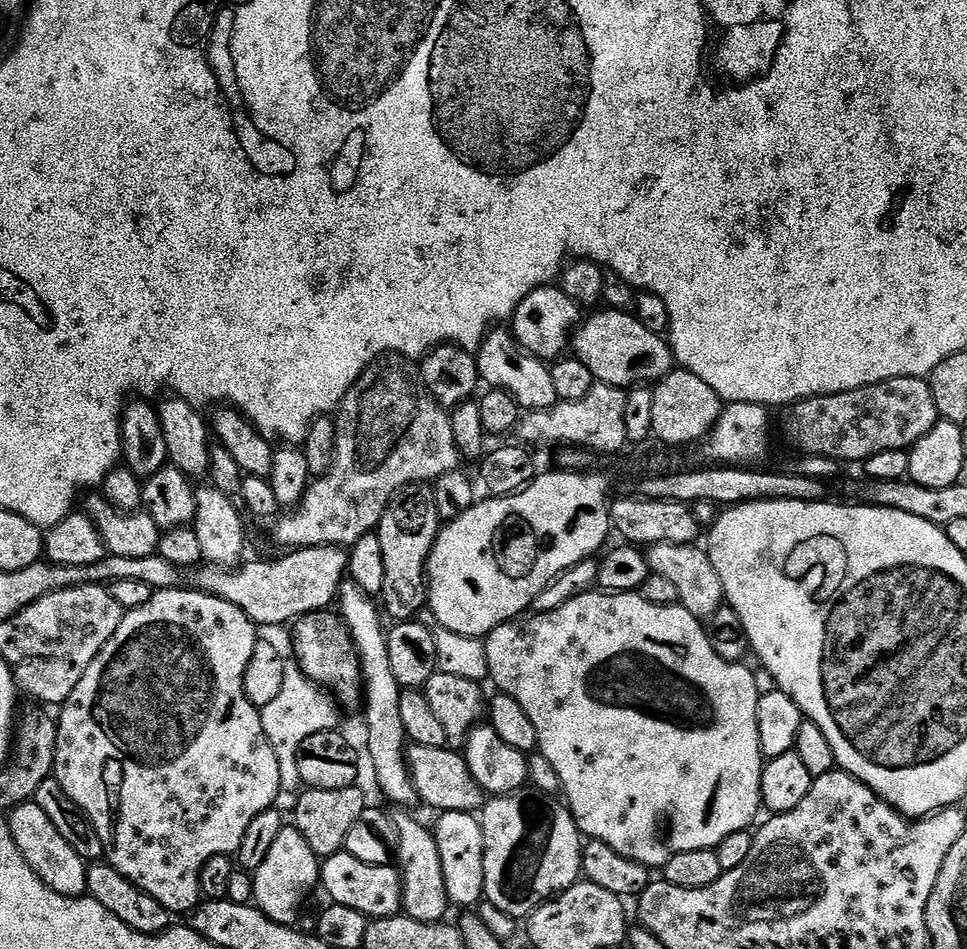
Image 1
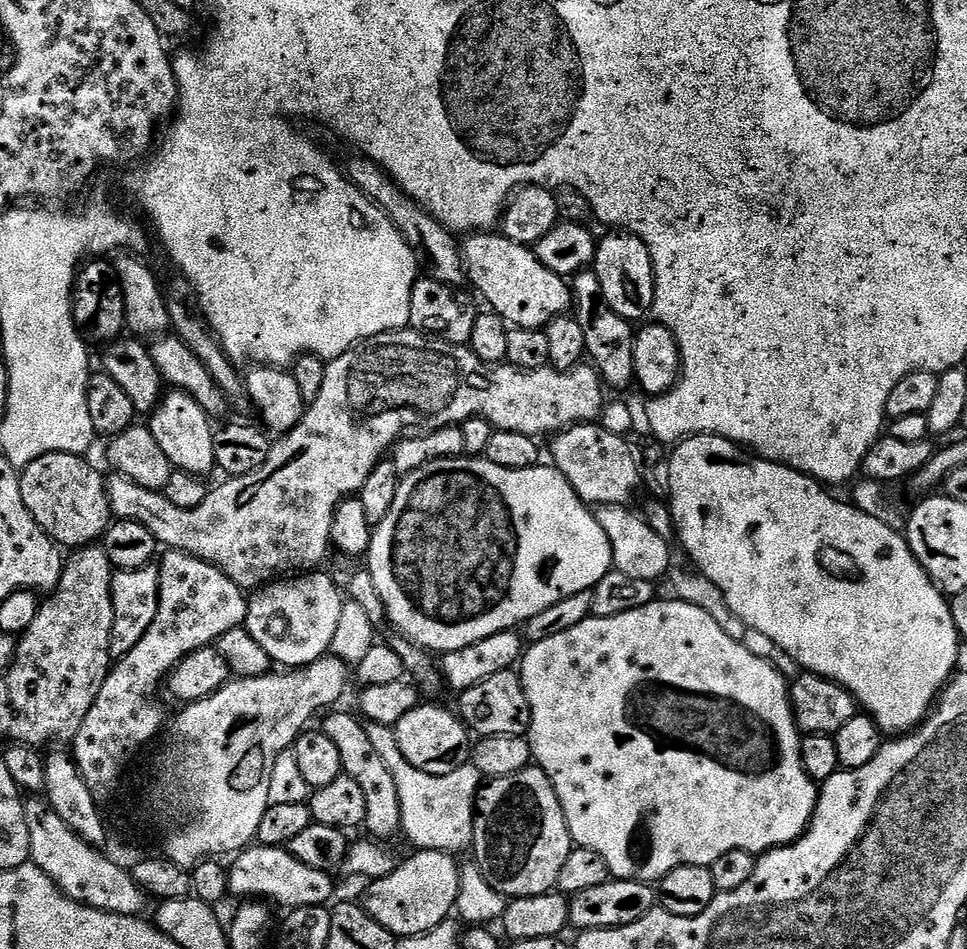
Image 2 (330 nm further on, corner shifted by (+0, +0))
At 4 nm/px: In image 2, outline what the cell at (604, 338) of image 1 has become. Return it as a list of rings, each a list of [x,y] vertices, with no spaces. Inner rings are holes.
[[[491,231],[478,232],[463,241],[464,271],[467,283],[473,284],[480,291],[479,299],[485,300],[487,307],[504,319],[504,323],[514,328],[547,328],[550,321],[563,316],[573,307],[572,289],[569,281],[563,276],[554,274],[554,270],[546,270],[542,262],[538,262],[535,251],[527,244],[510,242],[502,234]]]

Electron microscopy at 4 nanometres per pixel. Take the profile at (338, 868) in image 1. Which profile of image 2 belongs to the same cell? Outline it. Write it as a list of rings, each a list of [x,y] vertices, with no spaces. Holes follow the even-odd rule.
[[[249,846],[233,860],[236,861],[228,868],[228,890],[233,897],[259,898],[273,905],[281,904],[284,910],[291,910],[327,905],[327,900],[336,892],[336,884],[329,873],[314,870],[314,866],[306,866],[306,862],[298,862],[287,847]]]

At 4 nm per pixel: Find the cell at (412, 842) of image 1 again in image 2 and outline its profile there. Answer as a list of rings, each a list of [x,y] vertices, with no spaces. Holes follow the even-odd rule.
[[[340,710],[329,711],[323,717],[325,720],[322,724],[322,730],[326,734],[326,738],[330,738],[330,742],[334,742],[334,746],[338,746],[338,754],[342,754],[343,775],[354,778],[354,782],[358,782],[358,787],[362,789],[362,795],[366,797],[366,818],[362,825],[363,831],[368,831],[365,833],[377,842],[391,841],[391,836],[399,837],[402,832],[400,826],[402,806],[398,802],[398,785],[394,782],[394,774],[390,770],[390,766],[386,766],[386,762],[378,755],[378,749],[370,743],[367,727],[363,723],[360,725],[361,717],[359,715],[357,715],[358,717],[351,716],[348,712],[336,711]]]

